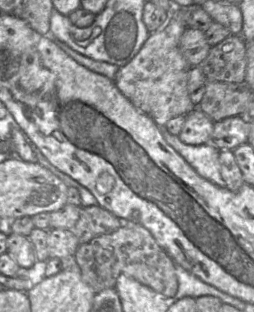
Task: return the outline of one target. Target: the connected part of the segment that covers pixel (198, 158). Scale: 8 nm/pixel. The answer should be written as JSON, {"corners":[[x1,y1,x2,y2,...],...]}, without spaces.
{"corners":[[165,125,165,141,204,179,219,187,225,187,220,174,220,151,212,143,202,145,188,145,183,143,178,136,168,132]]}

